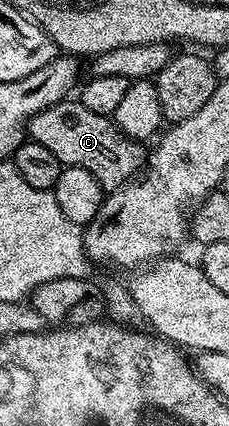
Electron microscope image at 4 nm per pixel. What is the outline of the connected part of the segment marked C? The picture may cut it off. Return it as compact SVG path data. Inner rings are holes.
M78 98L61 100L36 114L30 120L28 136L56 154L65 167L80 166L88 170L88 174L92 174L104 190L123 188L141 173L148 159L147 149L139 141L125 136L111 117L88 110L88 106L84 106Z

